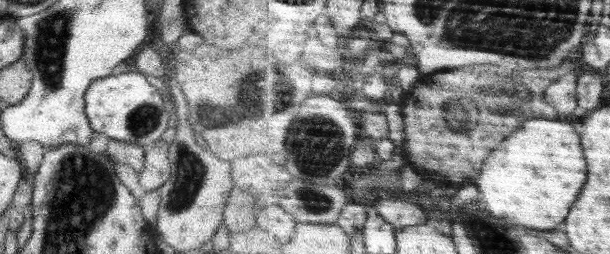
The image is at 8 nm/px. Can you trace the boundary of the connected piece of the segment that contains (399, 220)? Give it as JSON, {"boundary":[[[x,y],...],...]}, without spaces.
{"boundary":[[[382,197],[377,201],[375,206],[379,214],[384,217],[386,221],[395,225],[398,230],[424,225],[430,221],[430,219],[426,217],[424,207],[420,207],[420,205],[416,205],[416,203],[400,201],[400,199],[396,199],[396,197],[394,197],[394,199]]]}

